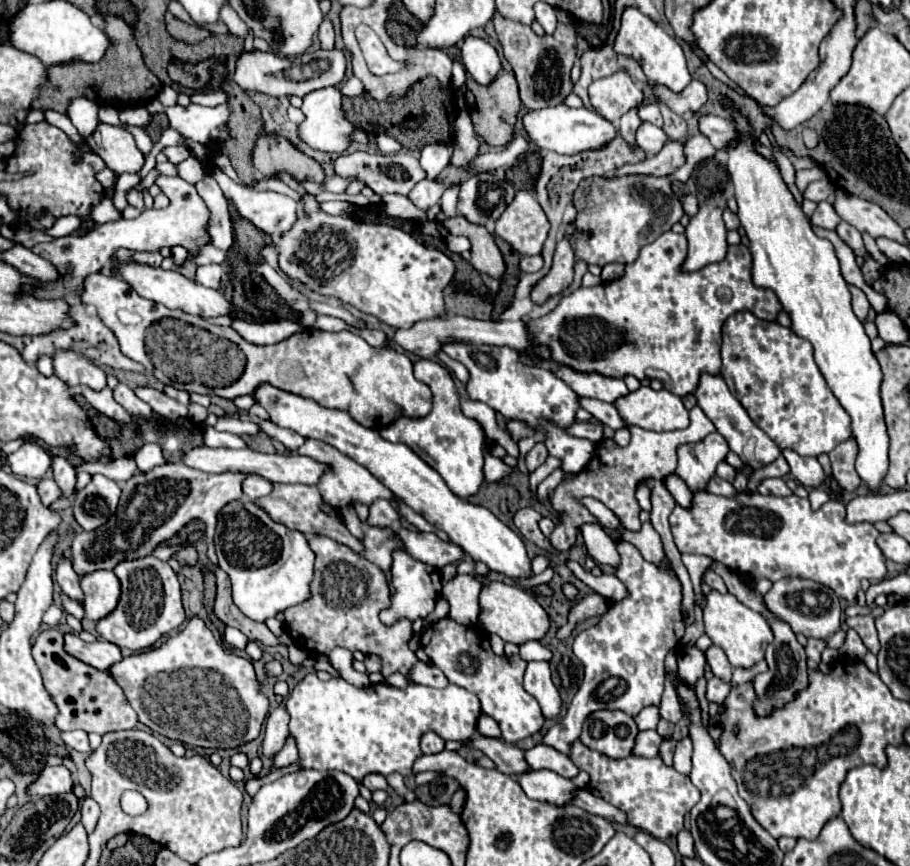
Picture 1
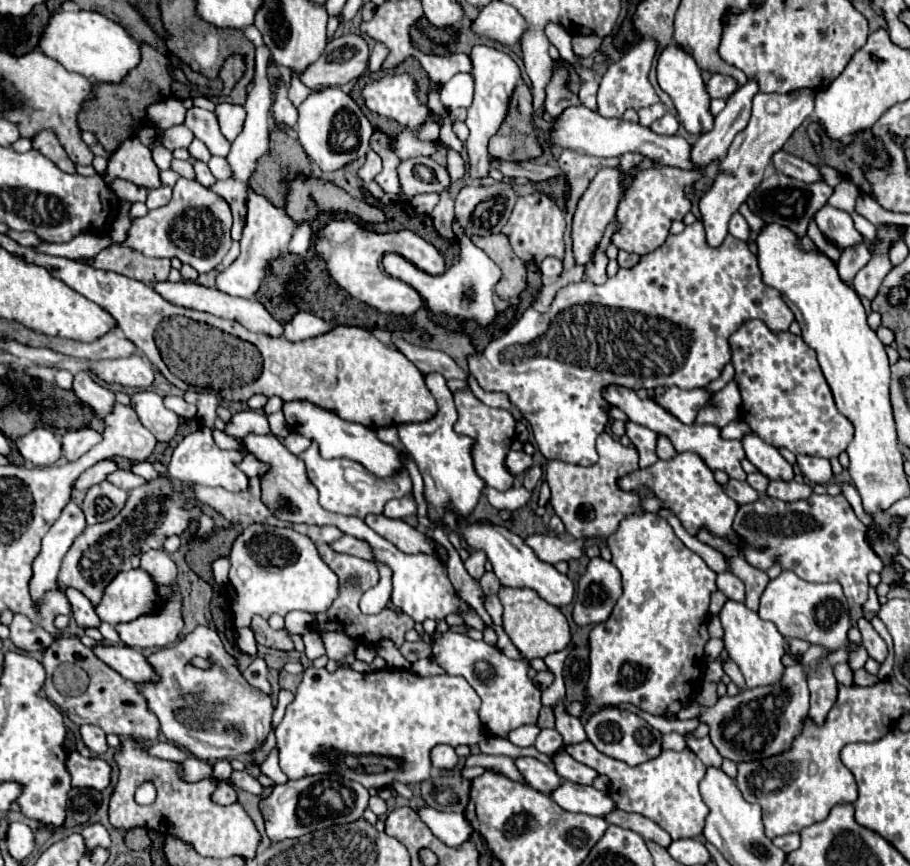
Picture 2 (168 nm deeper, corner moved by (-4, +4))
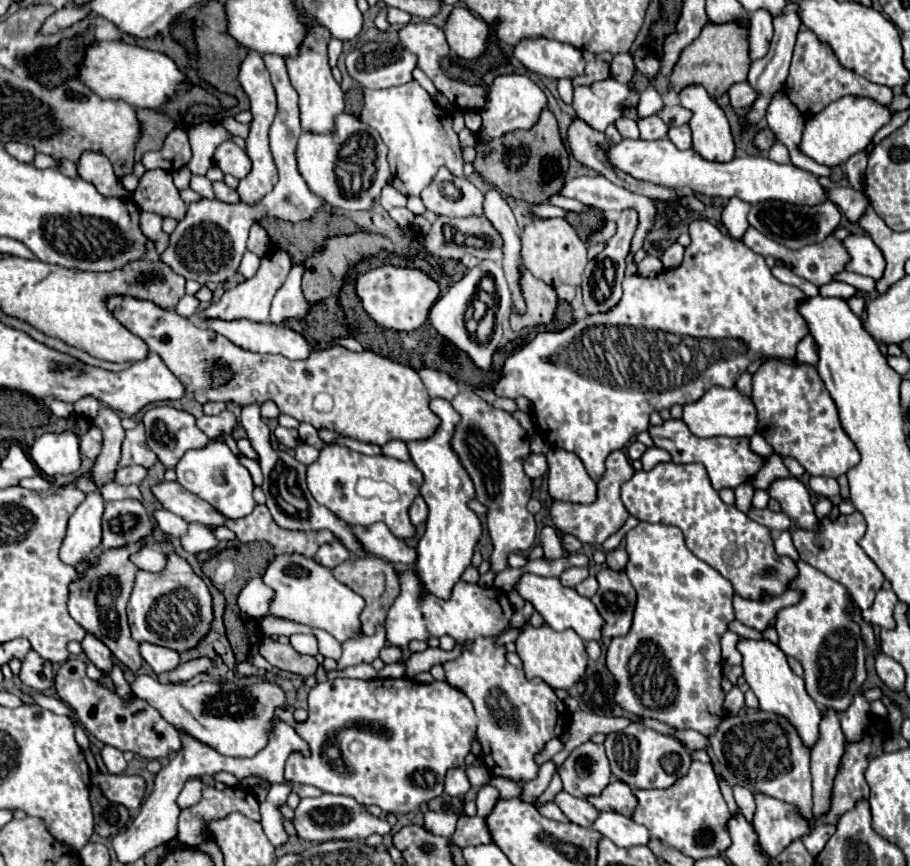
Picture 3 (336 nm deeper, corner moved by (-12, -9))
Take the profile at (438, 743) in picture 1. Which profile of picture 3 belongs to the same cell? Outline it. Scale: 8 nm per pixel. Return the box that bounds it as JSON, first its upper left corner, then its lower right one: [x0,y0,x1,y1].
[444,768,470,796]

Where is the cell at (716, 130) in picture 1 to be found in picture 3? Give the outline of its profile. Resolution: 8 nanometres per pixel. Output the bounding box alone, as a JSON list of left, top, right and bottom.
[826,186,866,222]

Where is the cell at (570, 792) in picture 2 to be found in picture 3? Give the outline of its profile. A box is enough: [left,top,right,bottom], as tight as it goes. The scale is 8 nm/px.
[592,812,652,848]

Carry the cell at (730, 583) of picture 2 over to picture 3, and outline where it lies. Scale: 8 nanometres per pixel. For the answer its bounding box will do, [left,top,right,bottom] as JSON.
[734,590,800,632]

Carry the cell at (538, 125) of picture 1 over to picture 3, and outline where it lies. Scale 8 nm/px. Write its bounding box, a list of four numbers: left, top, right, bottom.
[606,138,826,206]

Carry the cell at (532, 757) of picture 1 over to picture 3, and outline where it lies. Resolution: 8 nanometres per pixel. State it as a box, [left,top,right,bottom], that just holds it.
[586,778,636,816]

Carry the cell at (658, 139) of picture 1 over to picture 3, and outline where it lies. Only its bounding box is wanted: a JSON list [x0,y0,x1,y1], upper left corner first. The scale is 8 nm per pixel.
[668,124,692,150]

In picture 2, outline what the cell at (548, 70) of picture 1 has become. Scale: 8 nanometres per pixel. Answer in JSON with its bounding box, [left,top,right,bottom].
[546,63,580,117]

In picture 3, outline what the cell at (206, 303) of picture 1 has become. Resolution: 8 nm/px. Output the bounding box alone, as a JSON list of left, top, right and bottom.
[206,318,310,360]

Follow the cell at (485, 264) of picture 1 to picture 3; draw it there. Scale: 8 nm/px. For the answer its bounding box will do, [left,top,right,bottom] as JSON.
[510,270,558,332]

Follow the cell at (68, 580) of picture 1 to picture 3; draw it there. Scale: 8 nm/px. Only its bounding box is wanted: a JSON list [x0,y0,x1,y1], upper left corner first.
[82,634,112,672]

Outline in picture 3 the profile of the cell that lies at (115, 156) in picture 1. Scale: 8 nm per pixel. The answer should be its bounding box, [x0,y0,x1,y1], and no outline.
[132,170,186,220]

